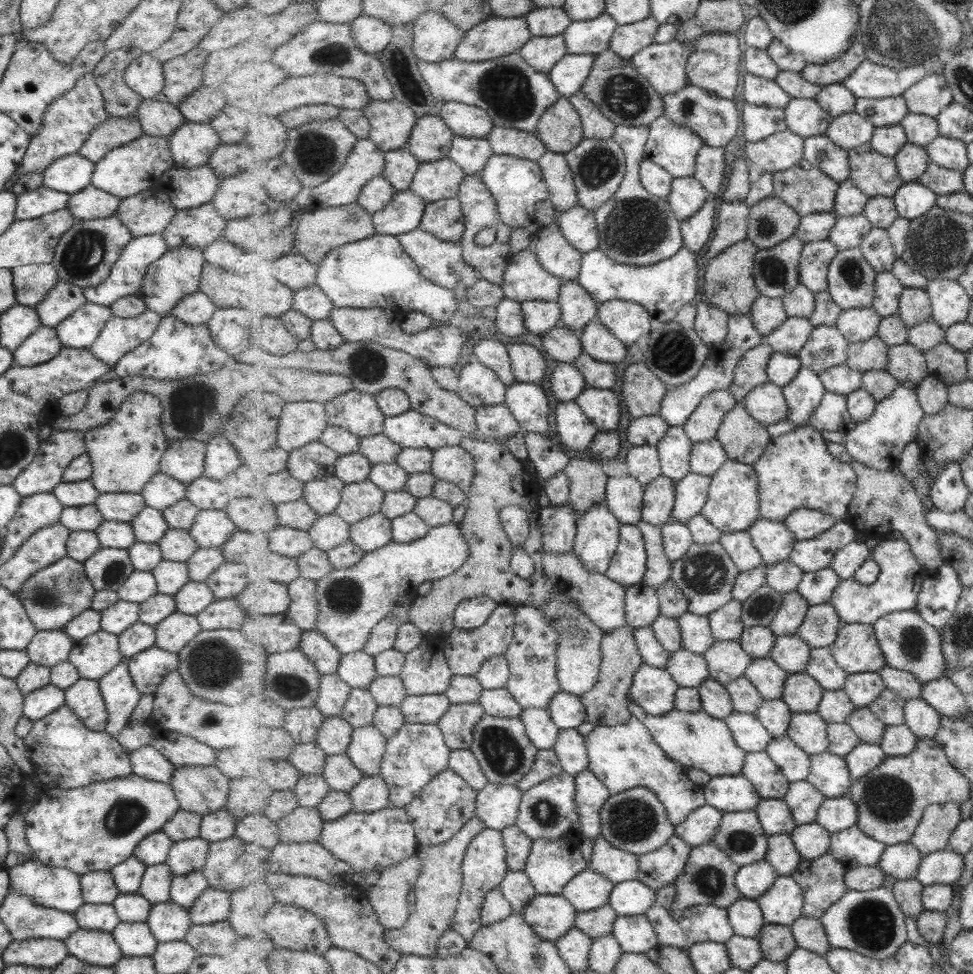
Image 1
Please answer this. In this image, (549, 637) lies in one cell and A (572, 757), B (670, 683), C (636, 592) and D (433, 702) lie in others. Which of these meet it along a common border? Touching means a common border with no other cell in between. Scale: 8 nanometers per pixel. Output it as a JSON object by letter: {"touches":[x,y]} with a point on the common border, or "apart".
{"A":"apart","B":"apart","C":"apart","D":"apart"}

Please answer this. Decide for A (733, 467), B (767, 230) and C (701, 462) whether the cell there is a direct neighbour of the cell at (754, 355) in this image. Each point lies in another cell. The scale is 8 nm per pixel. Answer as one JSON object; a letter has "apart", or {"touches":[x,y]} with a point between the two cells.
{"A":"apart","B":"apart","C":"apart"}

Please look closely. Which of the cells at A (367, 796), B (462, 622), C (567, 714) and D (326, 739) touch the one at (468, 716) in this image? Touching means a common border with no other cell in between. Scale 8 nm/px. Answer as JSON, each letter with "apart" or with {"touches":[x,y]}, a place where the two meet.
{"A":"apart","B":"apart","C":"apart","D":"apart"}

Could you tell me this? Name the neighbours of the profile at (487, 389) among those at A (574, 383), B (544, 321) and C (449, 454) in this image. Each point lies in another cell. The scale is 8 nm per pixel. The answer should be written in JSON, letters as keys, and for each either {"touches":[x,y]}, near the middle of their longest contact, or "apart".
{"A":"apart","B":"apart","C":"apart"}

